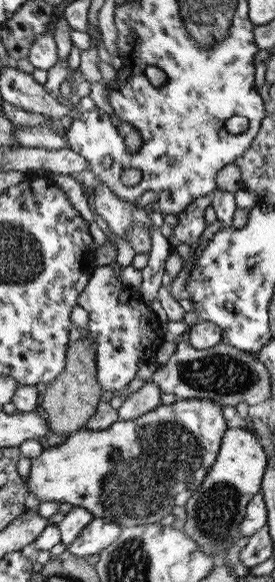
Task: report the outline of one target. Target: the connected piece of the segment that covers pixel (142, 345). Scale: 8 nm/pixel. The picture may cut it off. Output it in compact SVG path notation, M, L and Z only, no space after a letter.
M112 265L95 268L95 272L89 278L89 282L85 284L83 292L79 294L77 304L89 313L88 332L93 336L96 345L96 379L99 386L103 391L111 390L114 393L123 390L137 376L139 364L146 360L145 353L153 345L156 338L155 327L159 323L157 315L150 306L143 303L139 290L124 286L123 281L119 280L113 271Z

